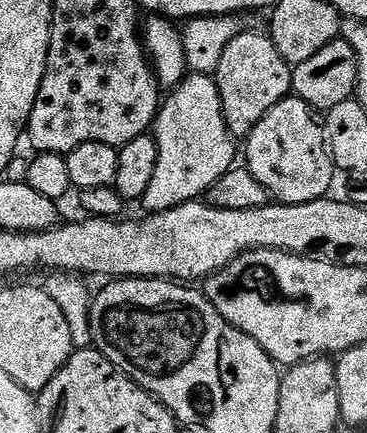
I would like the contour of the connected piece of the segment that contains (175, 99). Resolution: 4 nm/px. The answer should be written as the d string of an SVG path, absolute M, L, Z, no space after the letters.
M188 73L162 100L155 116L153 134L159 150L157 169L149 181L146 202L160 203L160 208L179 207L210 192L225 172L236 166L236 136L227 128L221 93L210 75Z

